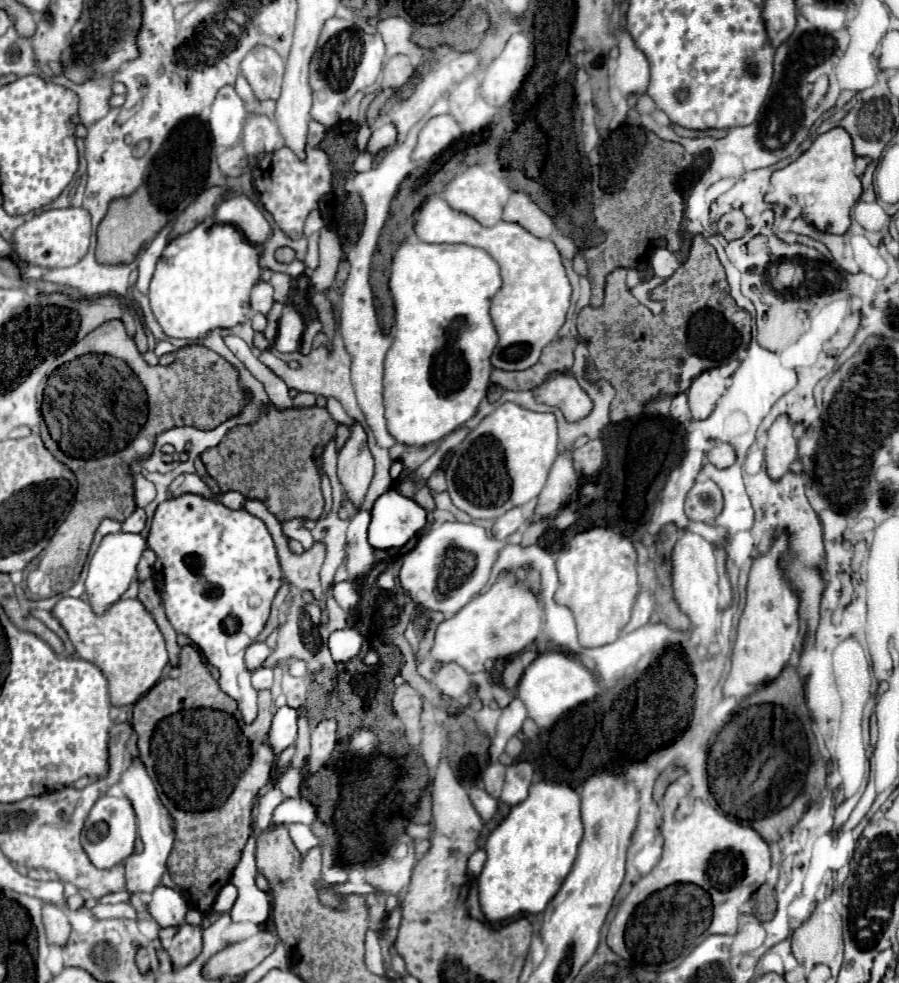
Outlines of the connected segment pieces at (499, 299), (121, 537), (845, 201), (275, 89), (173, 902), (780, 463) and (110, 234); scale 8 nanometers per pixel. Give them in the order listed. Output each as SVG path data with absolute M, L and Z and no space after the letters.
M430 196L424 202L424 208L420 208L420 216L416 216L414 232L422 242L428 242L428 244L468 244L468 246L482 248L500 264L502 288L492 298L492 308L490 308L494 328L500 336L500 340L494 348L494 354L492 354L492 366L500 368L500 370L526 370L526 368L534 366L538 362L544 346L556 338L558 330L566 322L566 312L570 308L572 286L570 286L570 280L562 266L558 248L550 240L540 240L512 222L500 222L492 228L484 228L482 224L464 216L462 212L448 208L448 204L440 196Z
M114 532L114 534L104 536L104 540L100 542L98 550L94 552L90 560L88 576L86 576L86 596L94 612L104 612L114 602L120 600L120 596L128 590L132 578L136 578L136 564L144 550L146 550L146 542L140 534Z
M832 128L826 134L820 134L798 160L772 174L764 202L782 204L786 208L800 206L802 218L820 232L846 234L850 228L850 210L862 194L860 178L854 174L854 158L848 132L844 128Z
M256 46L250 50L242 60L242 74L246 76L258 100L278 100L282 90L284 60L272 48Z
M160 886L152 892L152 900L148 904L148 912L160 924L160 928L178 928L184 924L184 916L188 910L188 902L174 888Z
M780 416L766 436L766 468L772 480L780 480L790 464L796 460L796 438L792 436L792 424L786 416Z
M146 184L140 186L132 196L122 196L122 198L112 200L104 220L98 226L96 258L108 264L132 262L136 254L144 248L144 244L150 242L160 232L160 228L168 222L168 218L170 218L168 212L152 202L152 196Z

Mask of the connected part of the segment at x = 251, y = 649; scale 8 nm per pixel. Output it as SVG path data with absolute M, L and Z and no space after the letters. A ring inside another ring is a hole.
M250 644L246 650L246 666L248 670L256 670L258 666L262 666L262 662L270 656L270 648L266 644Z

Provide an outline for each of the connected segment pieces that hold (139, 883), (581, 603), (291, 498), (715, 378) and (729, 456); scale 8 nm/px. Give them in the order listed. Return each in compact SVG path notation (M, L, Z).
M134 758L130 762L130 766L122 774L118 786L124 792L124 796L132 802L132 808L134 808L136 818L138 818L138 834L140 834L140 838L144 842L142 854L130 856L130 858L124 860L126 886L128 886L128 892L152 892L156 886L162 884L162 876L166 874L166 860L168 860L168 854L170 854L172 842L174 842L172 818L170 818L168 810L162 806L152 780L146 774L146 768L140 764L138 758Z
M590 528L576 534L566 552L558 554L560 588L554 594L556 604L568 606L576 618L578 640L586 648L610 644L618 638L630 620L634 600L638 596L636 550L630 538L614 532L612 528Z
M268 406L268 410L254 426L234 428L232 432L228 432L228 436L224 436L224 440L216 448L208 448L208 452L202 452L202 462L206 464L208 474L220 484L222 492L238 490L246 498L262 500L280 522L290 518L320 518L324 510L324 500L320 494L318 458L324 448L324 442L328 442L334 434L336 422L326 408L288 408L280 412L274 406Z
M718 368L702 372L692 382L692 386L686 390L692 418L706 418L706 416L710 416L710 412L714 410L716 400L724 394L724 390L726 390L726 380L722 378Z
M716 444L710 452L708 452L708 458L710 462L716 466L716 468L728 468L734 464L736 460L736 452L730 444Z

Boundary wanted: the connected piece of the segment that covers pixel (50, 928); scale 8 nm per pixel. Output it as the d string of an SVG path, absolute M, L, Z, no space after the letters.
M44 904L42 920L44 920L44 926L46 926L48 944L66 946L68 944L68 938L70 938L70 930L72 930L66 912L62 908L58 908L58 906Z

